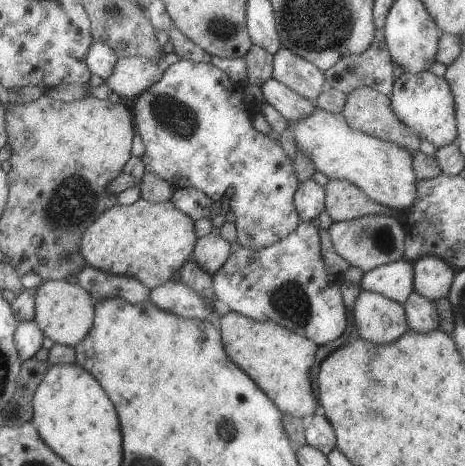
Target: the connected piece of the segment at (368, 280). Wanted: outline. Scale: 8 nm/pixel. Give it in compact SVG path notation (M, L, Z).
M403 257L401 260L363 272L359 286L362 290L382 294L403 304L415 291L414 274L413 263Z

